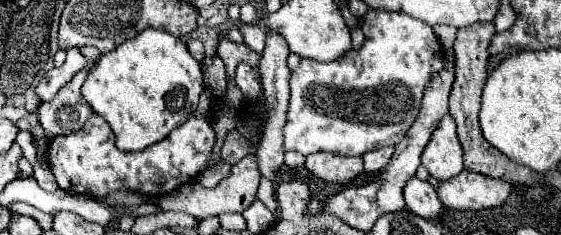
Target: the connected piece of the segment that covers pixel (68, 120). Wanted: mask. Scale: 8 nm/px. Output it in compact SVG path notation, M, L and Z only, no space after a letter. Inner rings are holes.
M77 72L77 76L73 76L73 80L65 84L51 102L39 106L39 124L45 130L45 138L53 140L55 136L77 130L93 114L91 106L81 96L85 78L87 72Z

